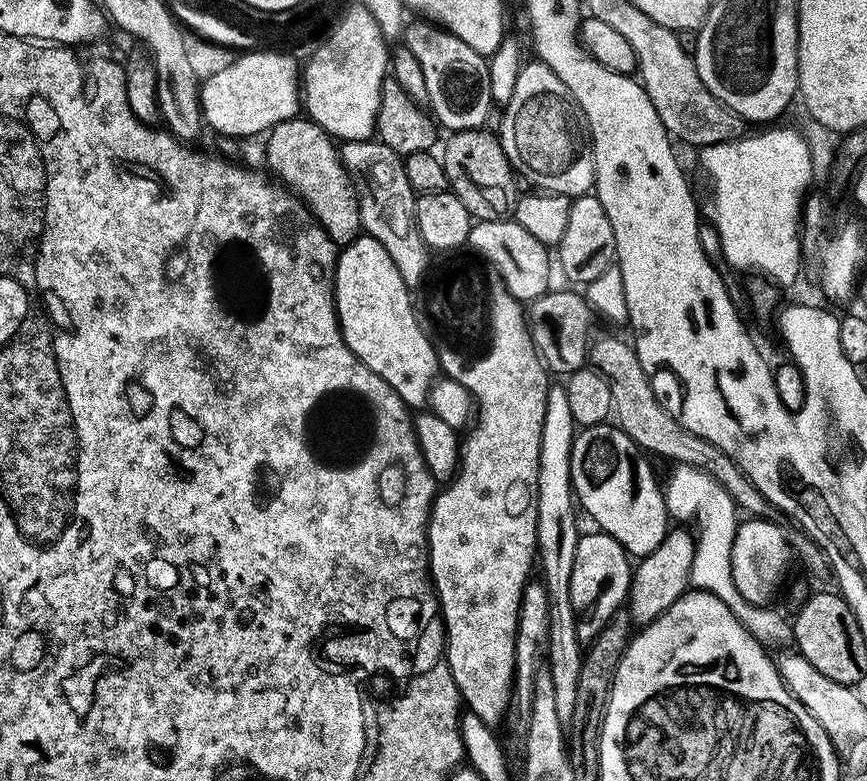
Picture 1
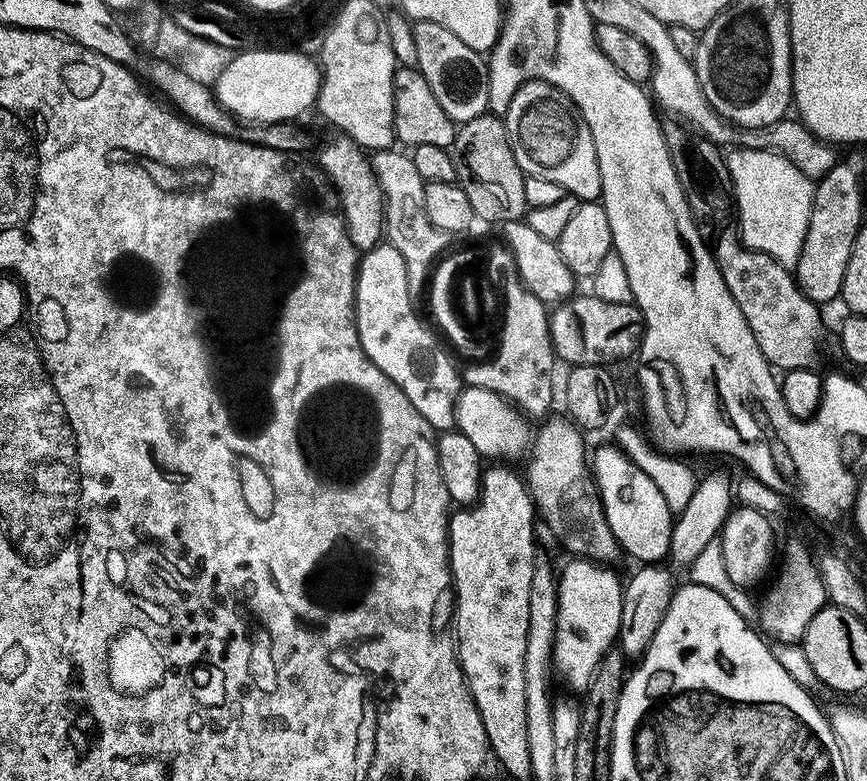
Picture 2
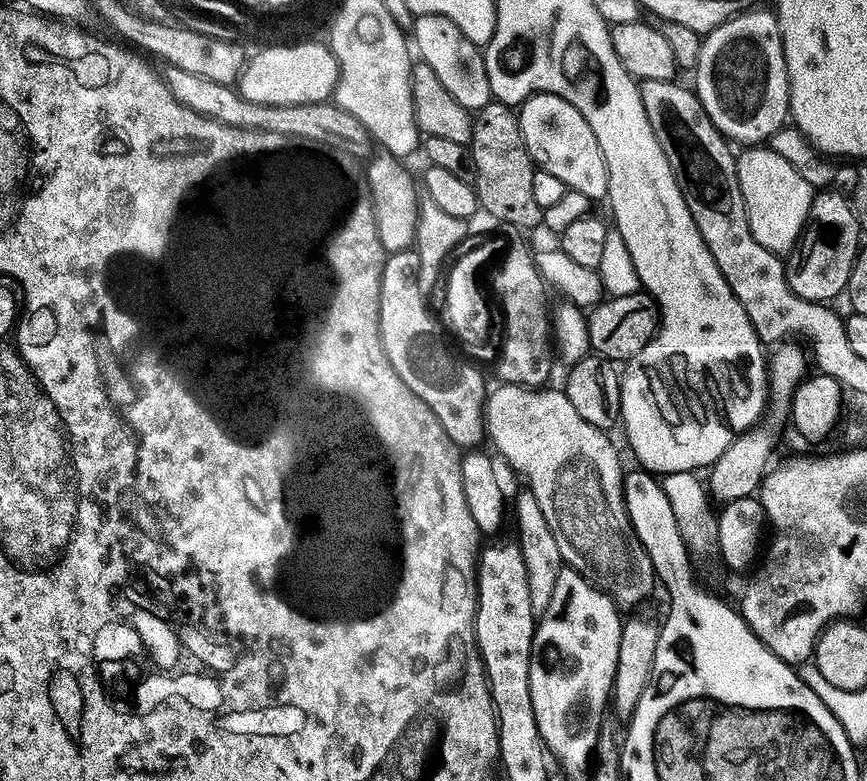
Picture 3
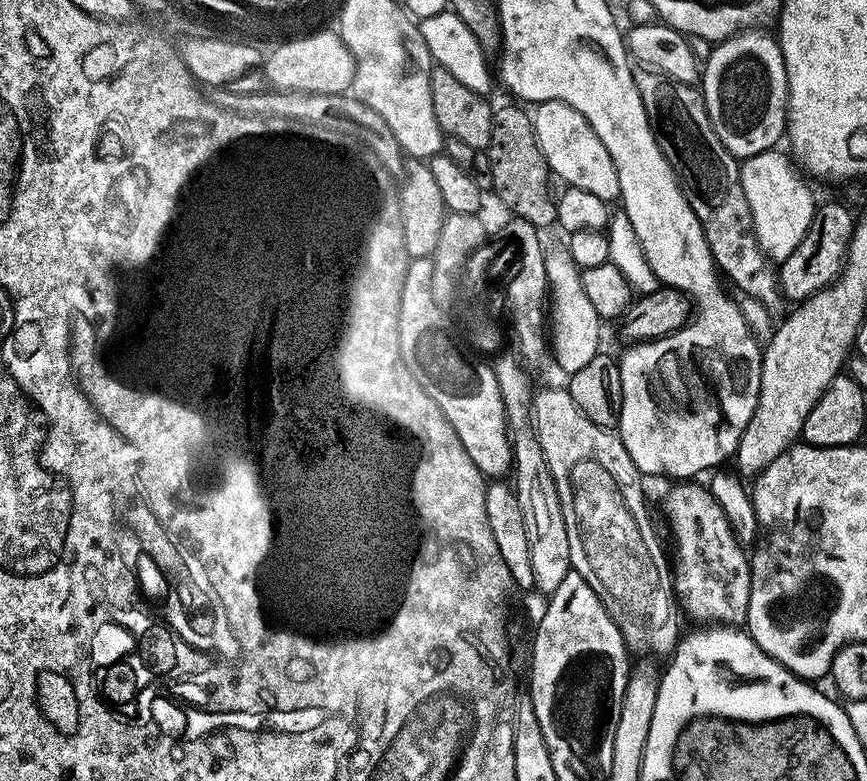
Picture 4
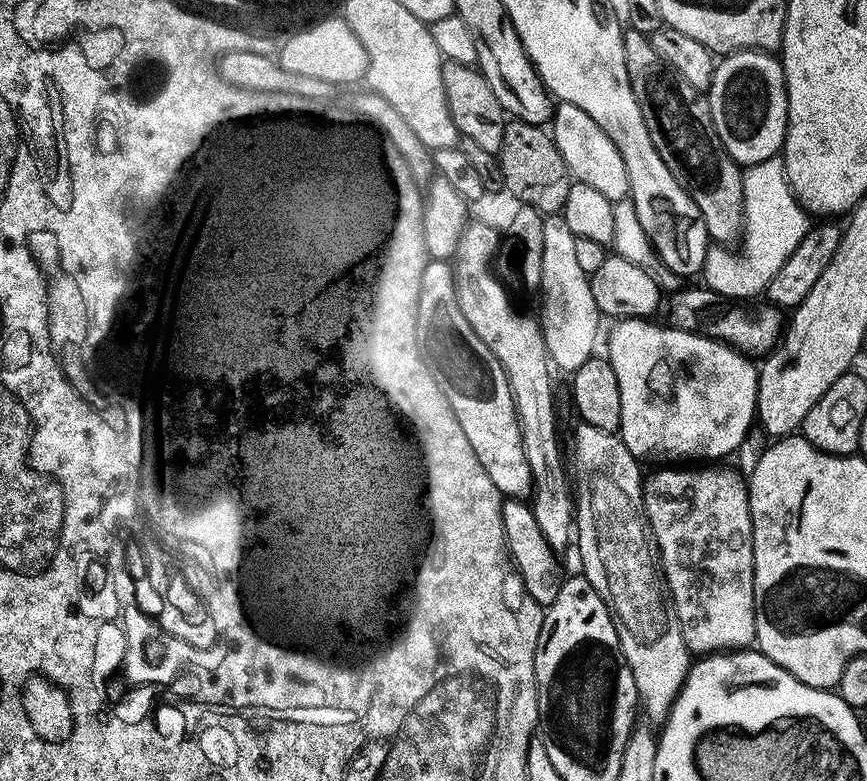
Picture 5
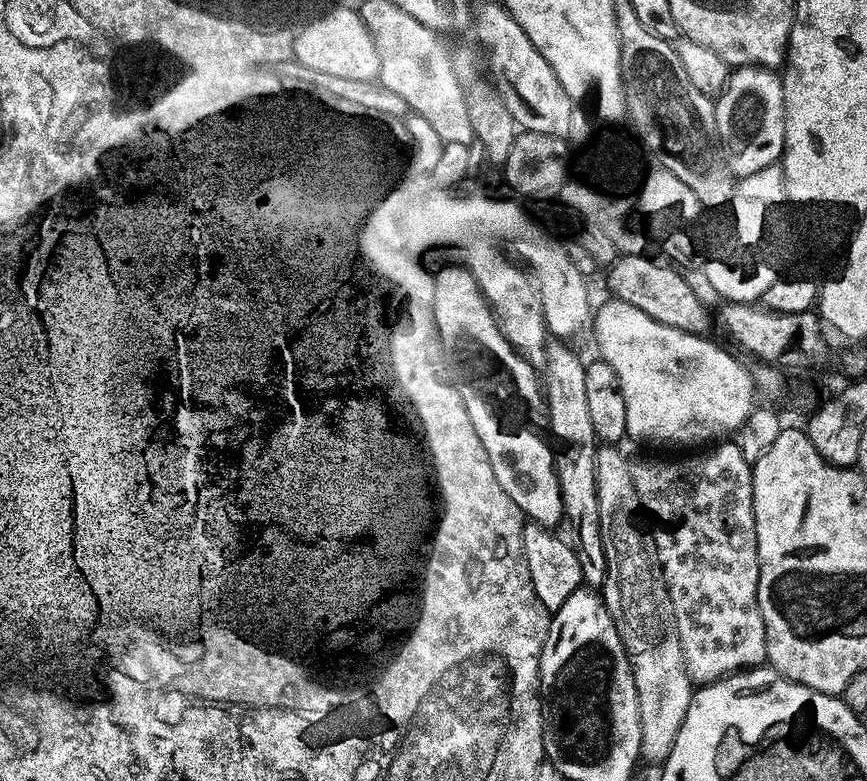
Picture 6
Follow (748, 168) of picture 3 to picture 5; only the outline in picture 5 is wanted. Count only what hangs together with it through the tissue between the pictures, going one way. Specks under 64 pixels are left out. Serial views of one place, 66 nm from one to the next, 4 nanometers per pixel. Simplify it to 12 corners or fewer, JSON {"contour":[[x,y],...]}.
{"contour":[[783,159],[744,172],[744,253],[712,246],[703,283],[763,297],[810,231]]}

